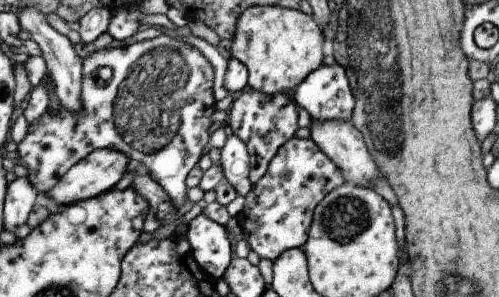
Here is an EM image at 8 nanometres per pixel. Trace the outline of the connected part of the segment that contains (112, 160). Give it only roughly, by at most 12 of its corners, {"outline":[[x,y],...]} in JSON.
{"outline":[[119,150],[89,153],[44,192],[58,206],[114,188],[132,163]]}

